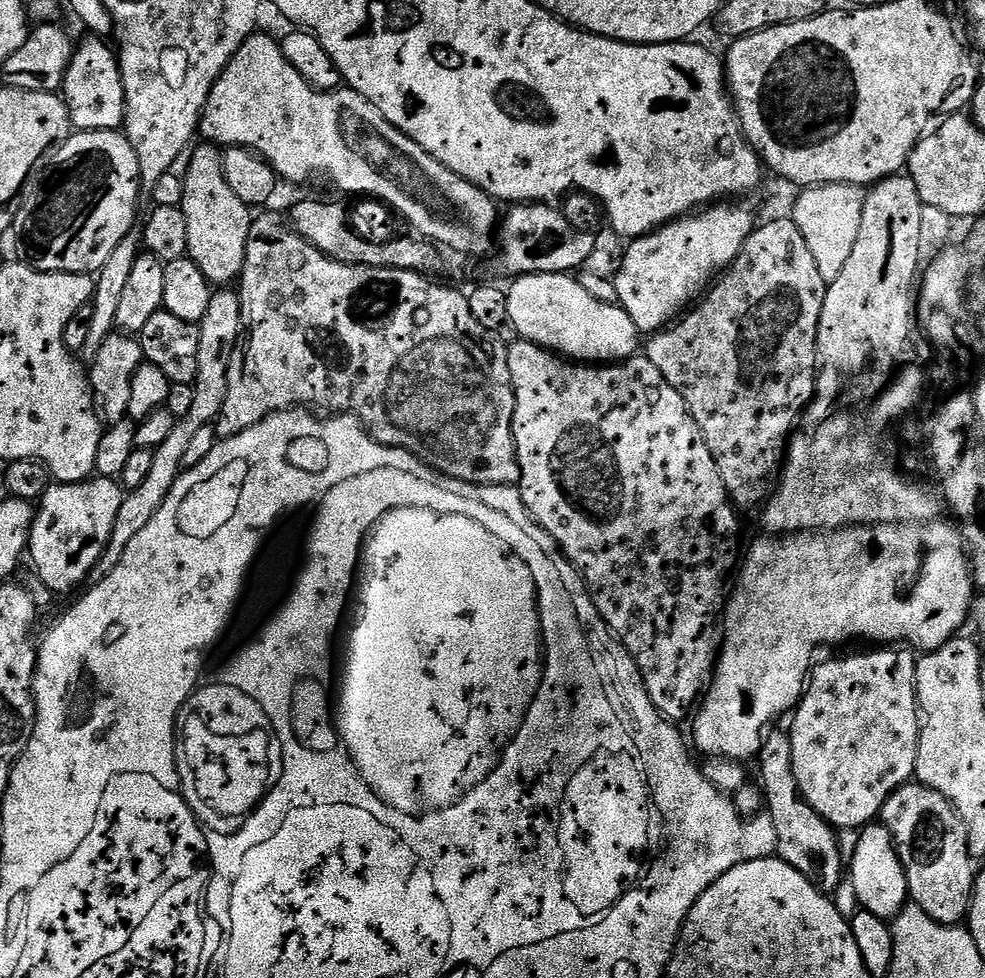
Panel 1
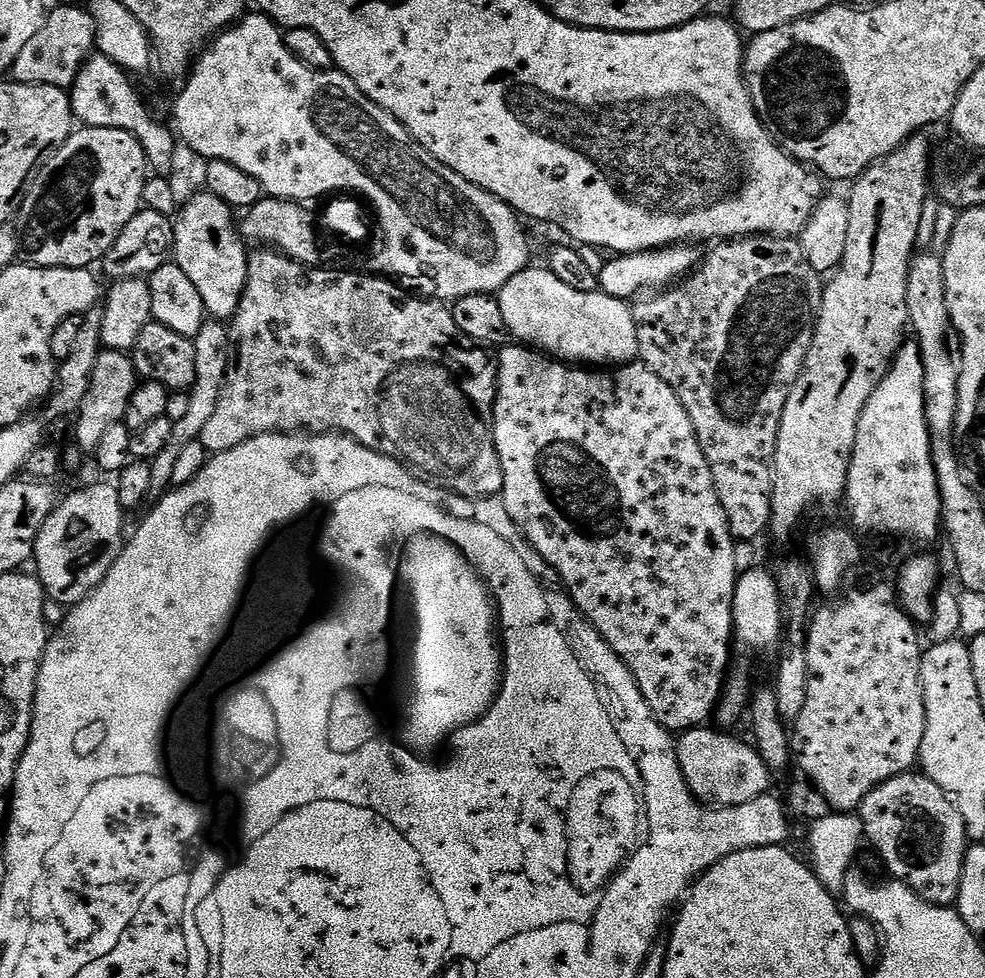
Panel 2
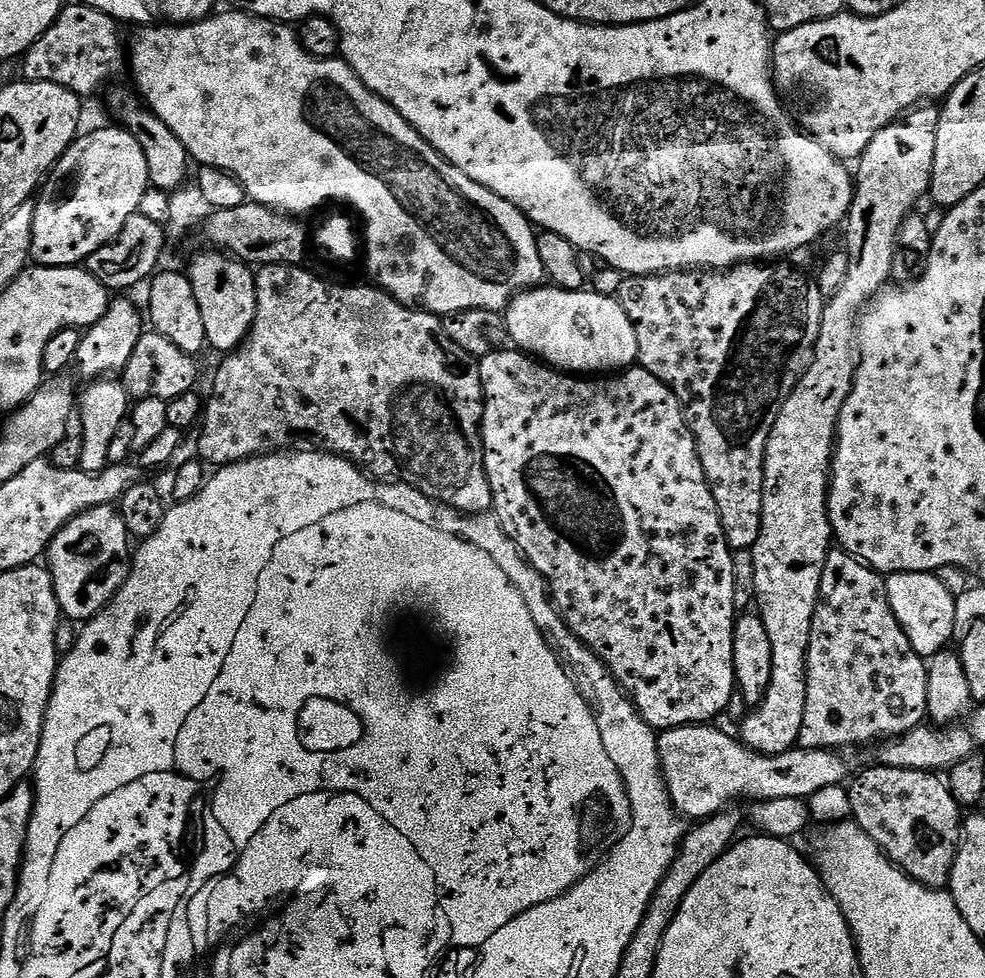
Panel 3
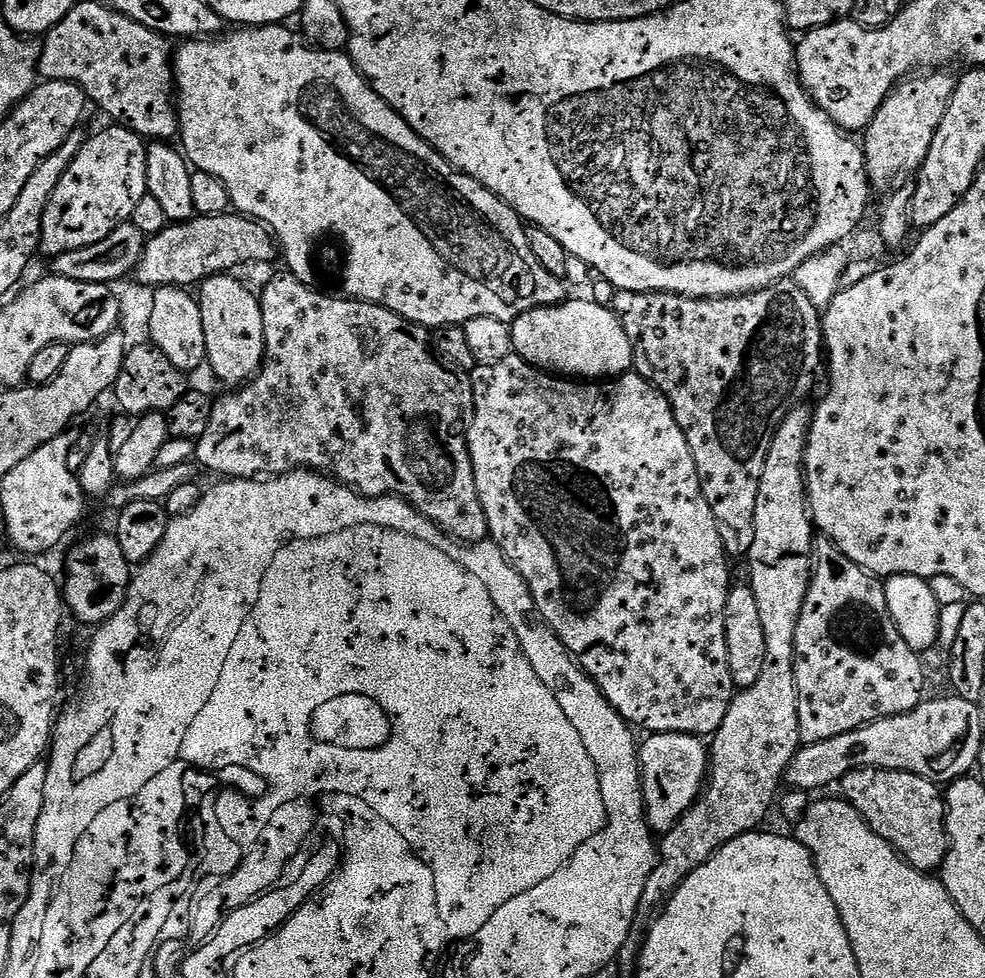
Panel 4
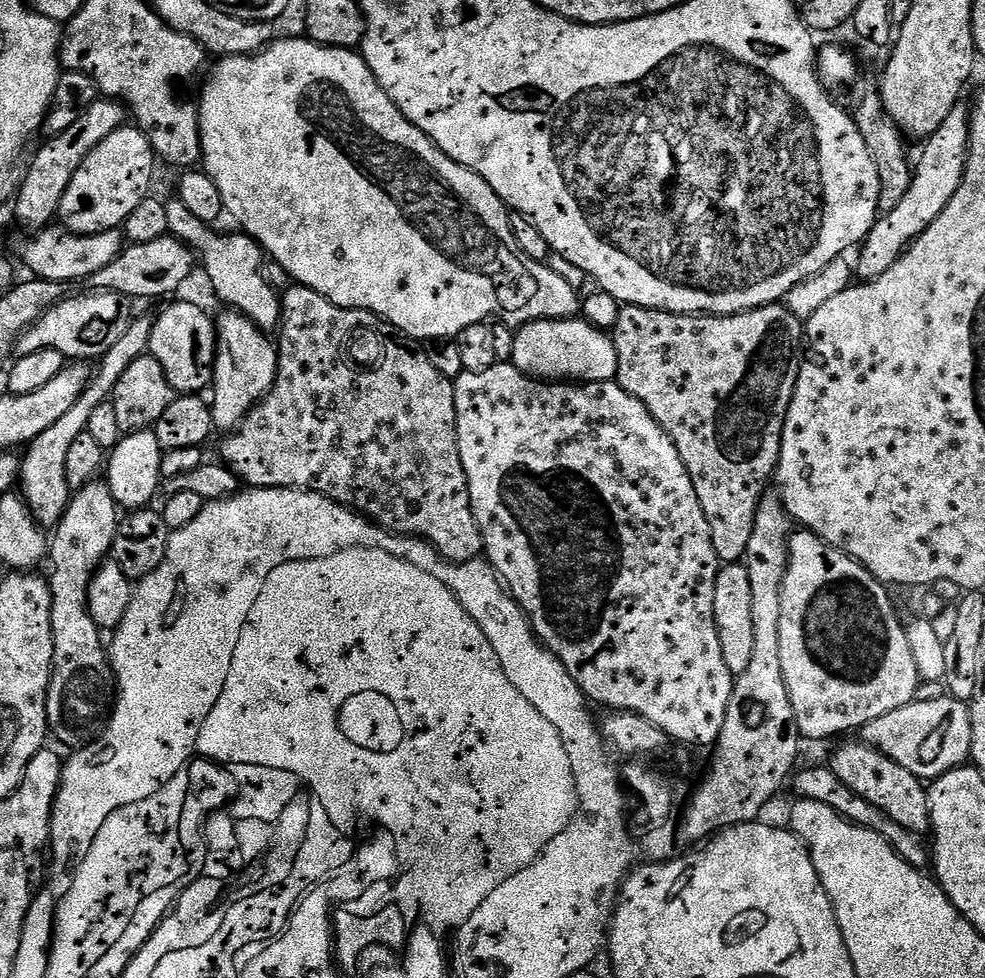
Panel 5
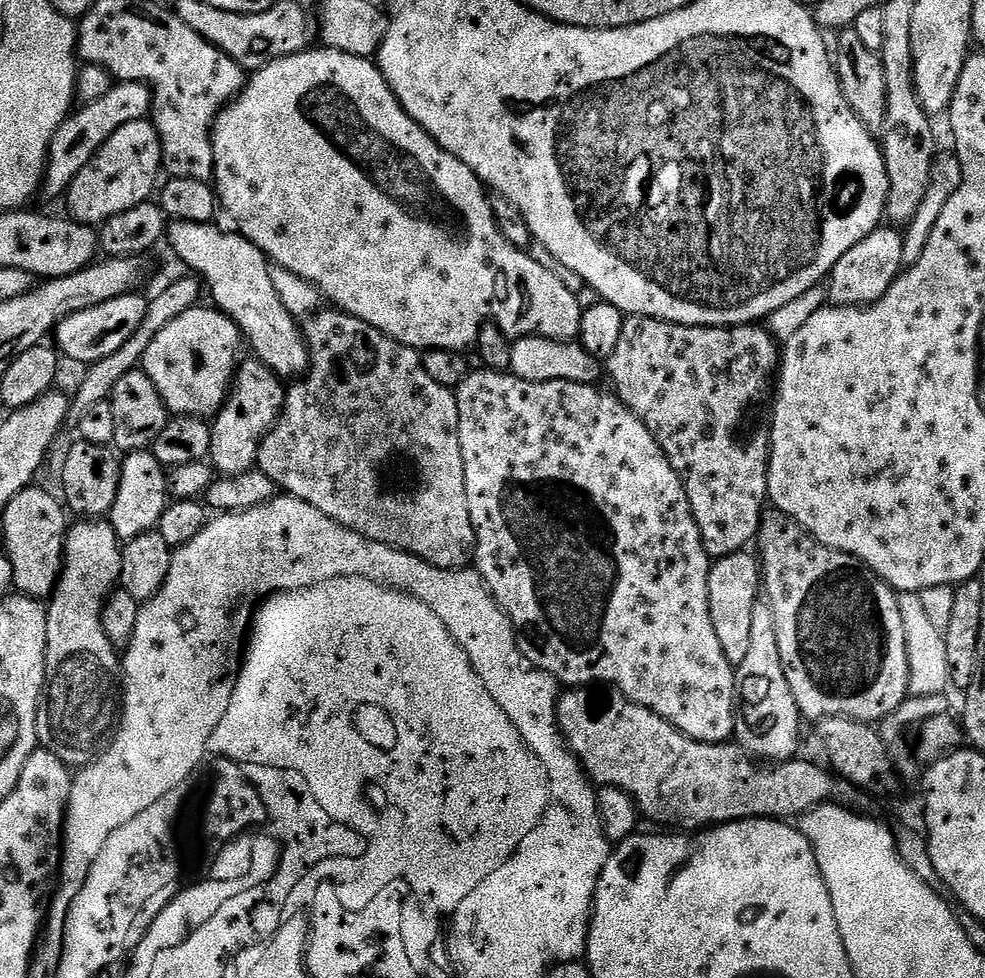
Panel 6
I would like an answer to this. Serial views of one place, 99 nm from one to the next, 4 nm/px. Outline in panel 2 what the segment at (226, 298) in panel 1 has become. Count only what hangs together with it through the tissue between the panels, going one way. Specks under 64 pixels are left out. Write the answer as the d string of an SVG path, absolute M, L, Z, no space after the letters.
M206 322L202 326L202 330L194 337L194 343L196 345L194 350L196 377L188 392L190 406L186 409L186 415L173 423L170 442L166 442L163 450L157 456L153 456L150 461L152 465L152 492L156 494L169 491L174 474L174 462L178 462L178 454L182 454L182 450L184 447L190 446L190 442L200 438L206 422L210 422L214 410L218 410L220 395L224 392L224 381L228 379L230 367L229 329L220 322Z

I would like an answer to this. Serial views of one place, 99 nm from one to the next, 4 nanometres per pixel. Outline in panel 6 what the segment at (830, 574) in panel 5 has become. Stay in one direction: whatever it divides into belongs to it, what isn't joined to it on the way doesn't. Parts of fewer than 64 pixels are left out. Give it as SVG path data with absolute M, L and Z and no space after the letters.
M764 512L754 544L760 547L762 592L768 595L766 603L772 610L778 654L782 654L786 682L790 682L790 694L794 694L801 717L809 722L831 716L879 722L903 704L910 695L908 651L900 601L892 587L874 575L858 557L818 542L811 532L783 512Z

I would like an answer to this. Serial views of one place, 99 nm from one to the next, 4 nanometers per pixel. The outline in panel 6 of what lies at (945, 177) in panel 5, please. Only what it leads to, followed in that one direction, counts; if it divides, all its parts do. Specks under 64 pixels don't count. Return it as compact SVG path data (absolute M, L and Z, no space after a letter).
M881 226L875 228L866 238L862 238L858 246L846 250L846 254L838 258L838 262L826 277L827 303L837 308L862 308L866 304L881 300L902 271L900 262L903 241L903 235L895 227Z

